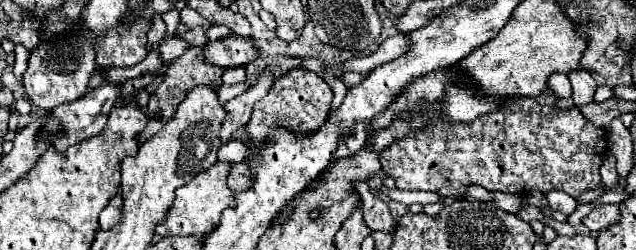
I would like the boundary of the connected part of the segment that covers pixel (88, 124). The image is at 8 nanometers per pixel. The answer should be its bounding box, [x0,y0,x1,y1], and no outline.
[51,83,121,151]

